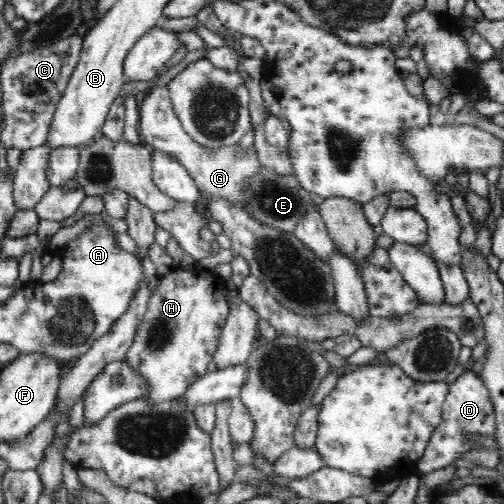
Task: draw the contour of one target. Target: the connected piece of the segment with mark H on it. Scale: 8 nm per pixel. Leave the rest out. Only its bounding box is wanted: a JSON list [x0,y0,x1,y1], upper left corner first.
[126,263,230,404]

